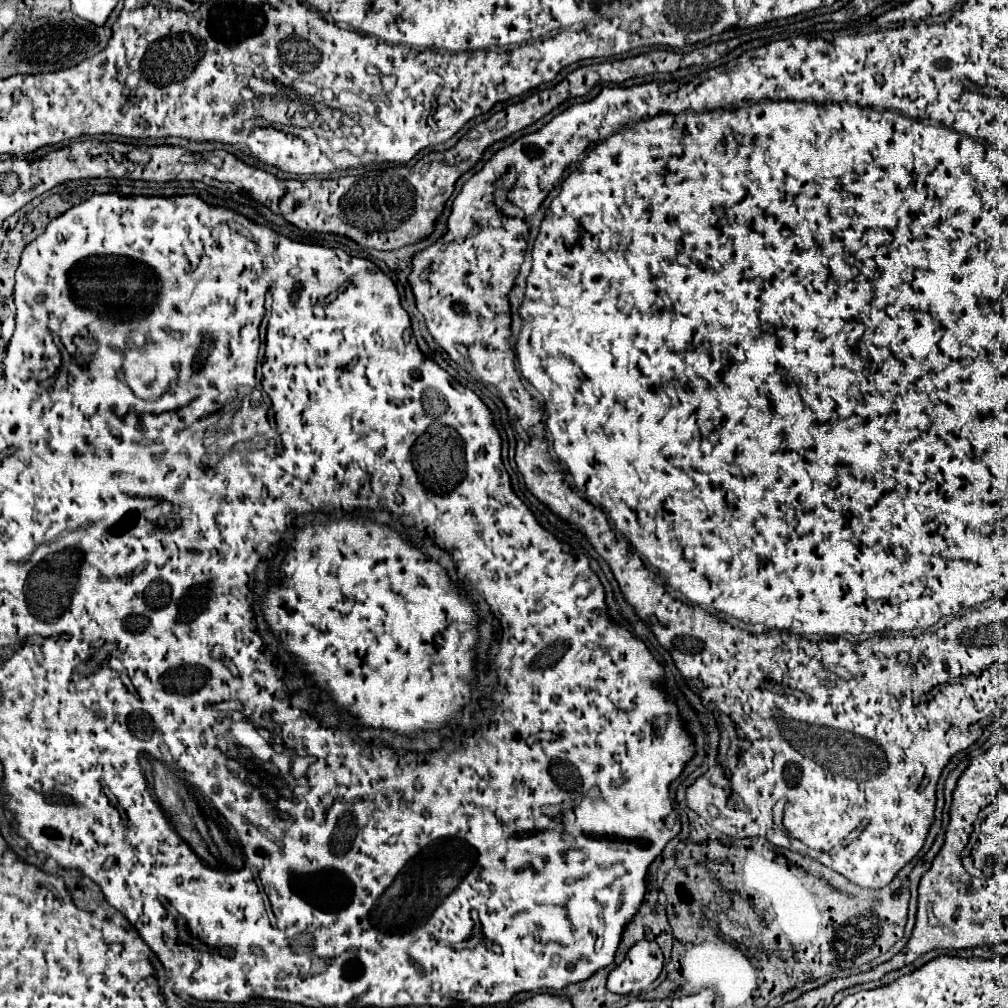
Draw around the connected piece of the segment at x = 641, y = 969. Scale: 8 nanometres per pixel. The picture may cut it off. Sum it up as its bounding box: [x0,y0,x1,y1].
[607,942,662,996]

